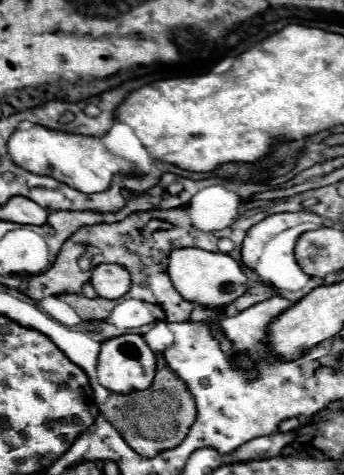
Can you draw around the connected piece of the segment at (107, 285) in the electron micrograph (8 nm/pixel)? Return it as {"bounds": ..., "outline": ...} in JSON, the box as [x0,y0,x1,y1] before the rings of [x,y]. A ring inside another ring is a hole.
{"bounds":[91,263,131,299],"outline":[[[103,263],[93,269],[91,283],[99,297],[119,299],[131,287],[131,275],[123,265],[117,263]]]}

